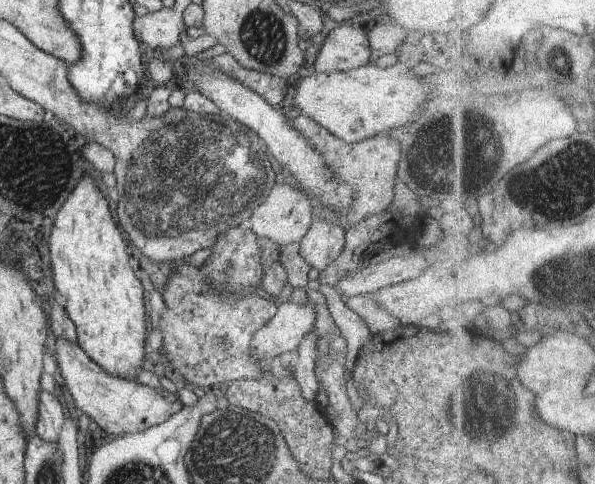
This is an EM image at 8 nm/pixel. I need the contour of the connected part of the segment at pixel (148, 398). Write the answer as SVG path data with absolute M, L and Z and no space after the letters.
M59 338L56 340L56 351L56 360L64 380L64 388L71 392L75 406L95 420L109 435L119 437L125 433L143 432L169 420L184 407L178 394L172 394L164 388L157 390L136 379L107 374L99 364L83 352L78 344L71 344Z

